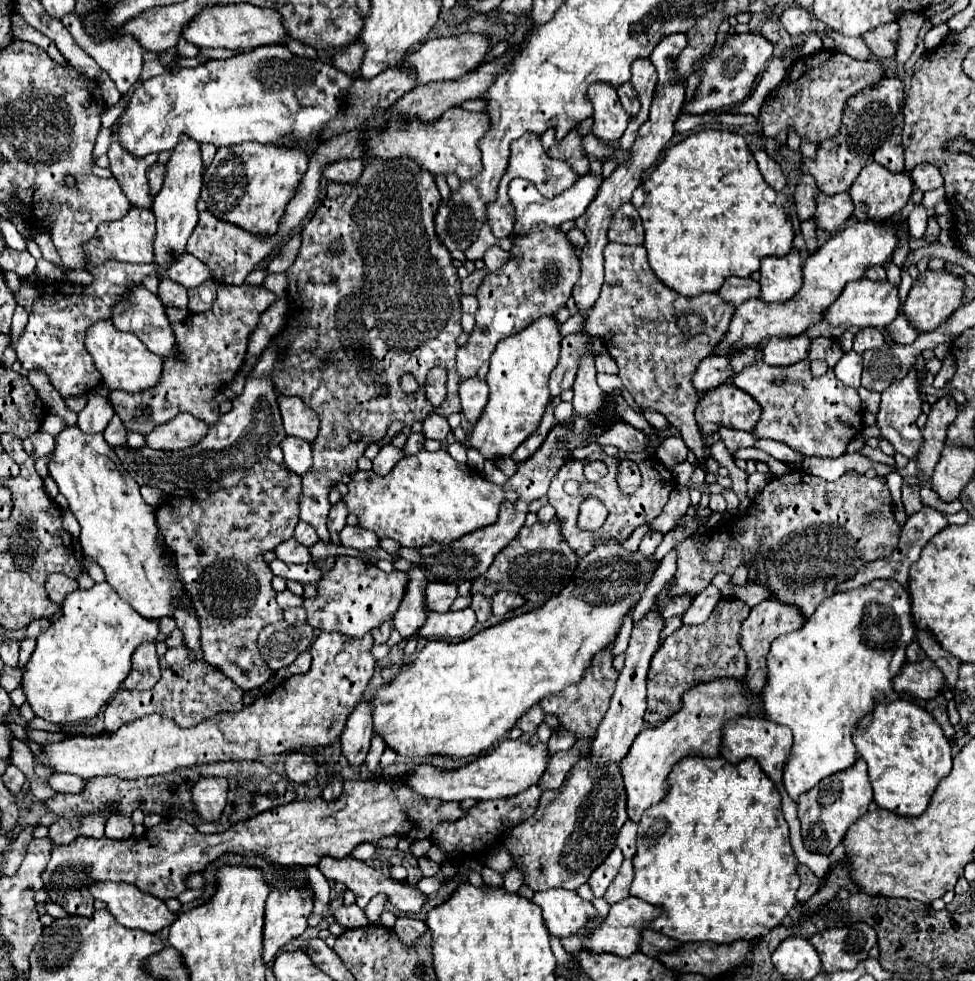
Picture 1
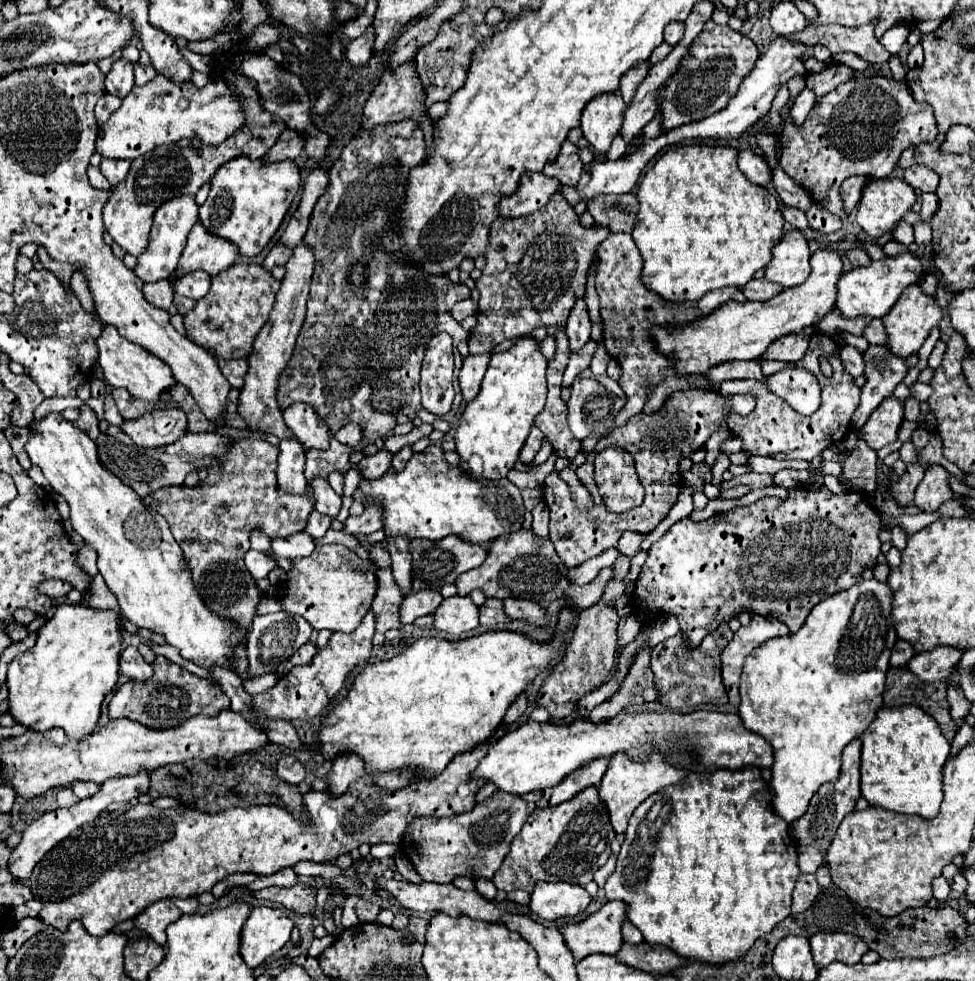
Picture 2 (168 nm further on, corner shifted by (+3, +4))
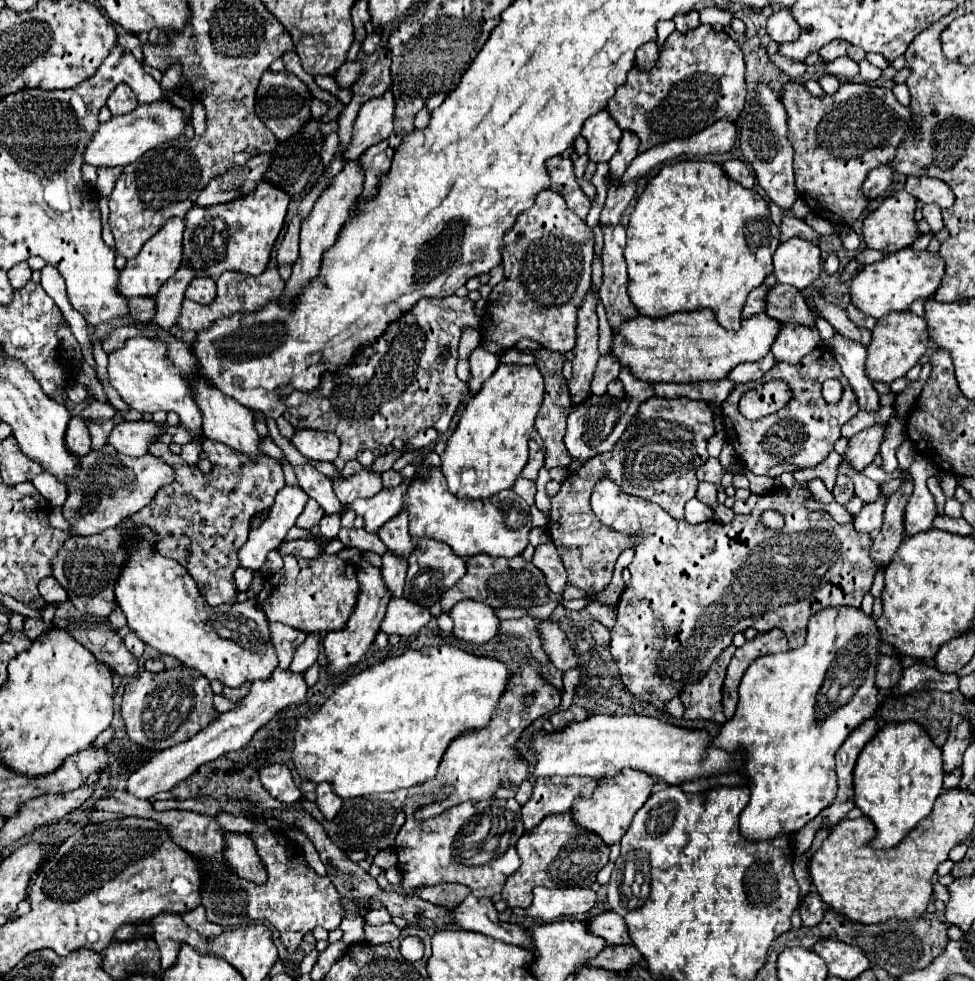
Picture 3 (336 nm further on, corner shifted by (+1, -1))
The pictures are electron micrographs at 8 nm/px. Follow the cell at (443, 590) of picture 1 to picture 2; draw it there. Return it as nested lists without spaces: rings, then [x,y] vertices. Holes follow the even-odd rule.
[[[420,590],[406,594],[406,598],[400,604],[400,622],[402,624],[412,624],[416,618],[434,614],[434,610],[440,606],[442,596],[436,590]]]

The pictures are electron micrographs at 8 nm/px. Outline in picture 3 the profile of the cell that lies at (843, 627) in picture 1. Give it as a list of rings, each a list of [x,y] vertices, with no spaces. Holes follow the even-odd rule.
[[[826,607],[824,611],[818,611],[816,615],[812,615],[812,619],[808,621],[808,633],[806,633],[806,643],[800,649],[790,649],[786,653],[776,653],[776,655],[762,655],[760,659],[756,659],[748,671],[742,677],[740,683],[740,699],[738,699],[738,709],[736,715],[724,723],[724,727],[720,729],[720,733],[714,737],[716,747],[722,747],[726,751],[736,751],[736,747],[746,747],[748,751],[748,759],[746,765],[740,769],[740,773],[744,773],[750,783],[750,801],[744,807],[742,815],[740,815],[740,833],[750,839],[750,841],[764,841],[764,839],[774,839],[778,833],[794,833],[798,829],[802,829],[810,819],[814,819],[826,805],[830,805],[830,801],[836,797],[836,771],[834,771],[834,755],[840,749],[840,745],[846,741],[846,737],[858,727],[862,725],[866,719],[872,719],[880,707],[878,701],[878,687],[876,687],[876,663],[882,657],[880,653],[880,645],[882,645],[882,635],[880,629],[876,627],[876,619],[872,615],[866,615],[860,607]]]

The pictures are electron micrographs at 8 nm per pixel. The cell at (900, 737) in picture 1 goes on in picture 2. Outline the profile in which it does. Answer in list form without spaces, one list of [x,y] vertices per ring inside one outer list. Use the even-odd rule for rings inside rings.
[[[918,706],[882,708],[878,718],[862,734],[860,792],[870,806],[930,820],[940,810],[942,768],[948,754],[948,740],[942,736],[934,718],[926,716],[924,710],[918,710]]]

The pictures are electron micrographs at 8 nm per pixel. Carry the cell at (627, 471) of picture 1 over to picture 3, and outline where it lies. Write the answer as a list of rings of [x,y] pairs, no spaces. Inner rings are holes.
[[[608,475],[596,481],[592,491],[592,511],[596,517],[616,531],[626,535],[642,533],[644,537],[634,545],[636,557],[628,567],[632,579],[618,601],[616,625],[610,631],[610,653],[618,663],[624,685],[626,681],[634,681],[634,685],[628,685],[632,695],[664,709],[664,703],[676,697],[684,685],[698,681],[710,669],[722,649],[732,643],[734,633],[748,627],[754,627],[760,633],[778,627],[786,633],[790,649],[798,649],[804,645],[806,623],[816,611],[830,605],[860,607],[876,573],[876,563],[872,563],[870,557],[872,537],[856,531],[854,523],[836,523],[826,511],[806,511],[804,495],[804,487],[794,487],[786,493],[768,493],[762,495],[752,513],[736,515],[726,525],[718,521],[692,525],[686,519],[672,519],[652,501],[620,491],[620,485],[612,483]],[[766,509],[780,511],[786,525],[778,531],[766,529],[760,523],[760,513]]]

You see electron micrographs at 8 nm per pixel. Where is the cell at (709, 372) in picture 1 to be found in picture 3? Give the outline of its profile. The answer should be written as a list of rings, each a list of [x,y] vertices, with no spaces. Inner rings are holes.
[[[768,353],[764,359],[756,361],[756,363],[740,363],[736,365],[730,373],[728,373],[728,379],[742,385],[742,383],[752,383],[752,381],[758,381],[764,373],[770,371],[770,367],[774,365],[774,357]]]

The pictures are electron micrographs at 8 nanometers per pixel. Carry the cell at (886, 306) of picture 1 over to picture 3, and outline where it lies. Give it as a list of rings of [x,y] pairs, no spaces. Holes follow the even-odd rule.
[[[900,249],[892,255],[886,255],[882,261],[866,265],[858,271],[850,285],[850,303],[856,305],[864,315],[876,319],[888,315],[890,311],[908,309],[916,299],[930,297],[936,293],[944,275],[944,261],[938,253],[916,253],[914,249]]]

